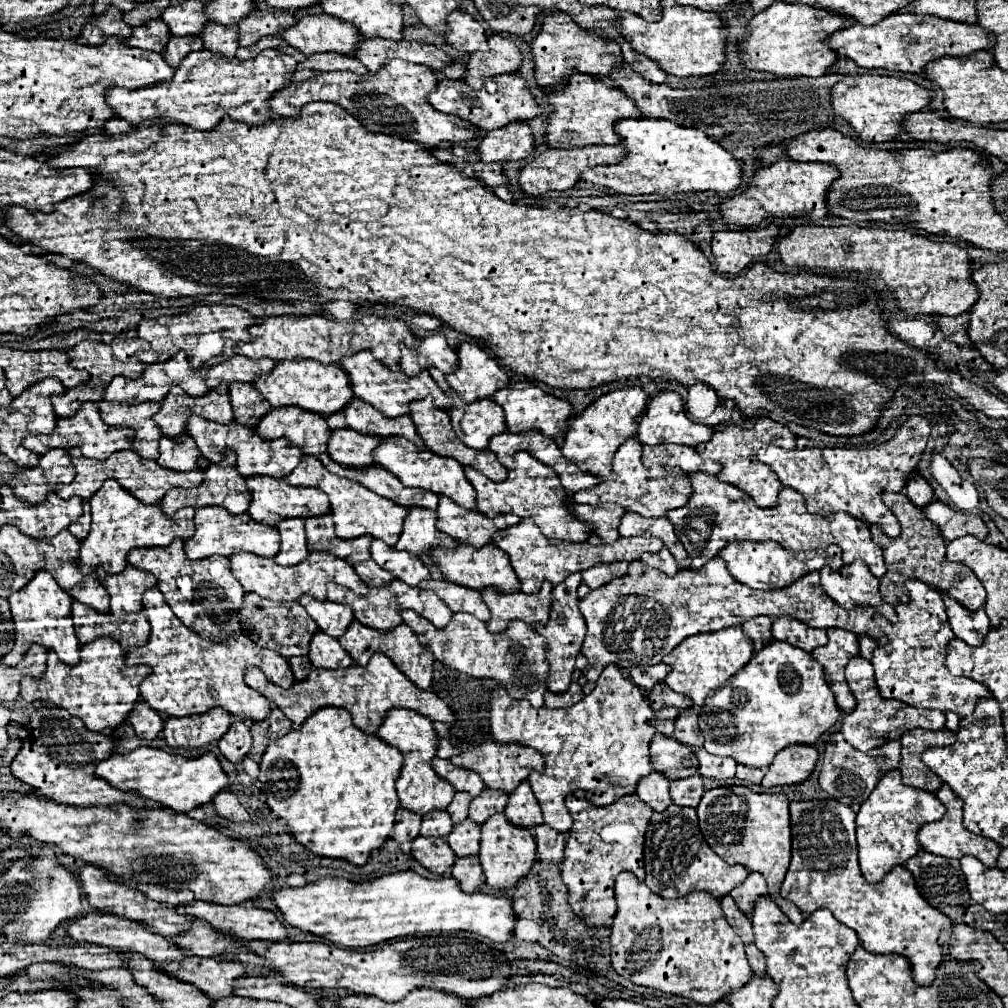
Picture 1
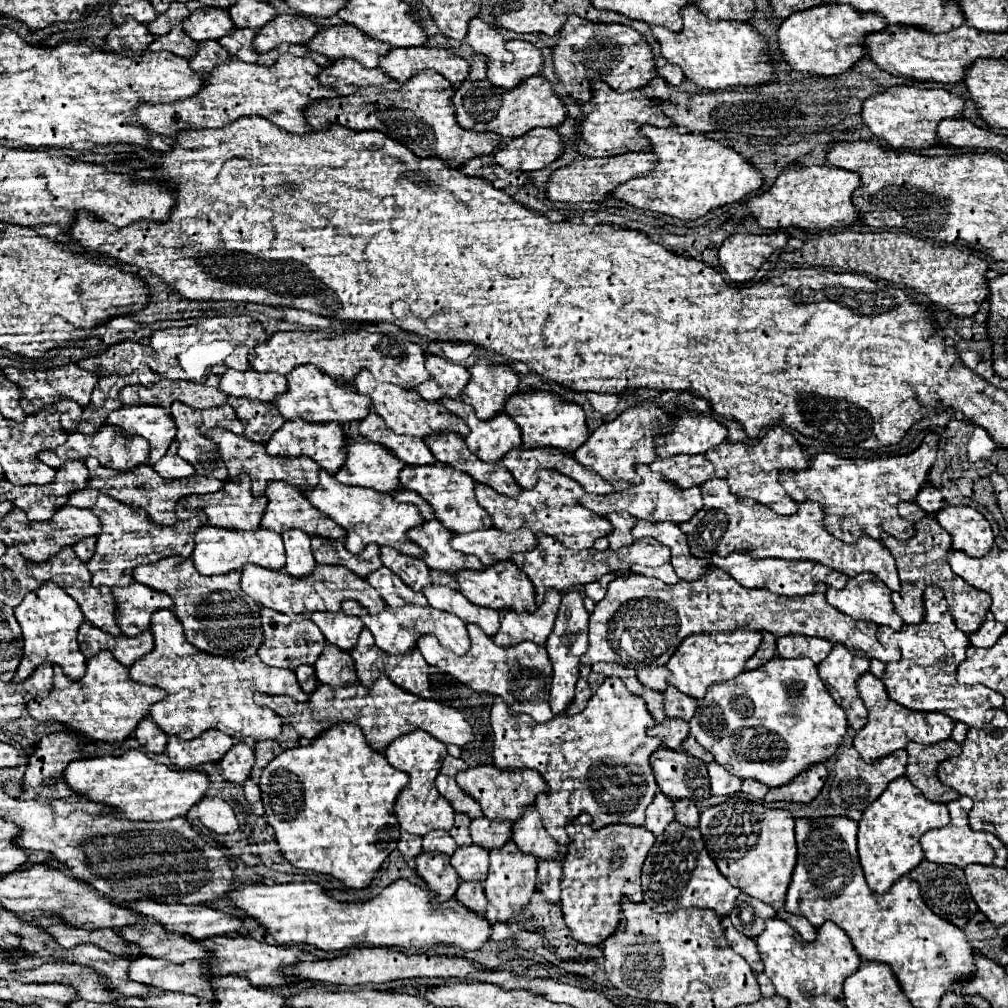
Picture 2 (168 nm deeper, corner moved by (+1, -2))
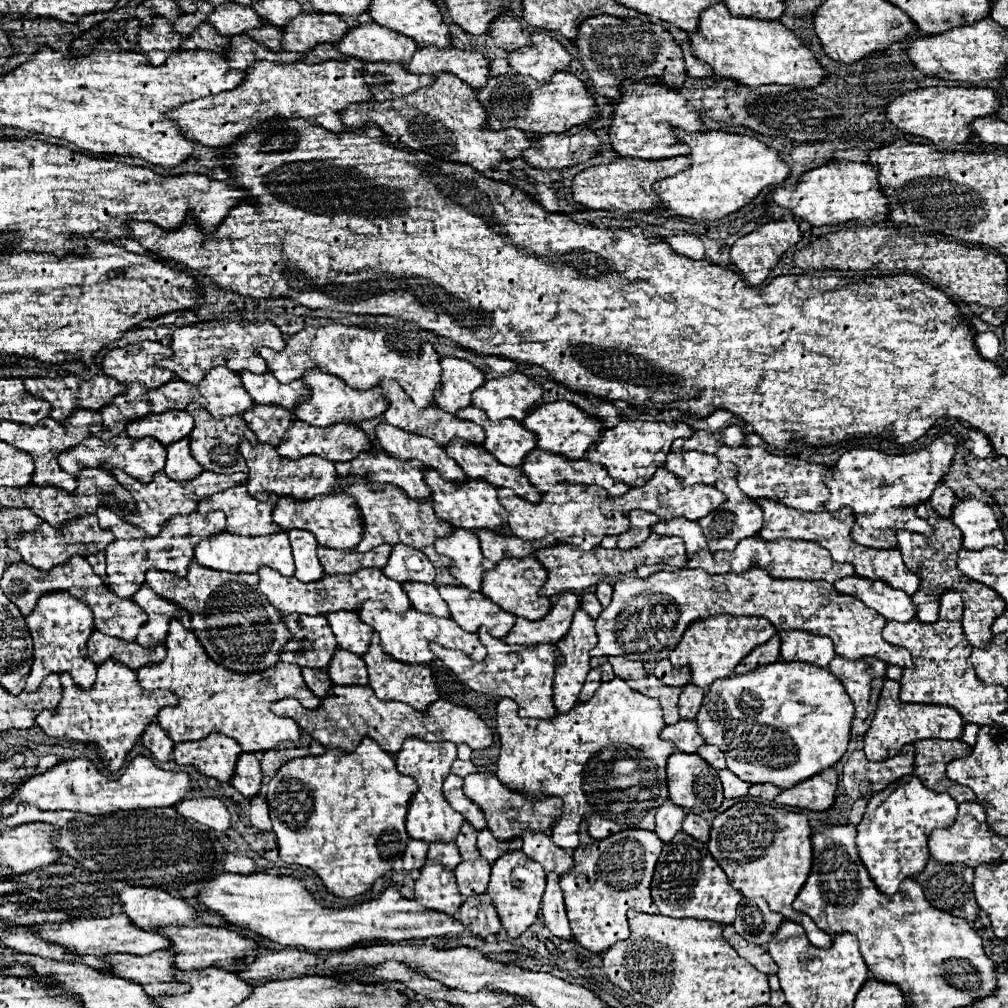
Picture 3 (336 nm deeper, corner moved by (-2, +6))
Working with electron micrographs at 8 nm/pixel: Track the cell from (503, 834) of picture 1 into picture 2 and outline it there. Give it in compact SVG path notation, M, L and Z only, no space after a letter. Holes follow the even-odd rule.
M507 841L501 849L495 849L493 853L489 853L489 857L491 867L483 889L489 903L497 909L497 921L507 923L529 905L531 895L537 889L537 859L533 855L523 855L513 841Z

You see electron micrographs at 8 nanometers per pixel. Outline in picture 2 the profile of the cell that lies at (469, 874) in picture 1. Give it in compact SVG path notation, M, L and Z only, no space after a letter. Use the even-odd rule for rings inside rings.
M461 881L455 899L461 901L461 905L465 905L469 911L473 911L473 913L485 917L485 911L487 911L487 897L485 897L485 893L483 893L483 885L481 885L481 883Z

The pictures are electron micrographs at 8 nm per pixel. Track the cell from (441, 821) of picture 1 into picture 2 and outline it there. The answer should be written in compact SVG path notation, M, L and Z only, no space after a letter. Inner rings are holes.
M431 831L423 837L423 851L425 853L443 853L443 855L453 855L457 849L453 837L447 831Z

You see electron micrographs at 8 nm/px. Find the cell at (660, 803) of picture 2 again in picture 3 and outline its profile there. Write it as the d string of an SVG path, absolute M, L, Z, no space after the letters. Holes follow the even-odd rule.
M666 799L664 805L656 807L656 835L664 843L668 843L682 829L682 819L684 819L684 809Z

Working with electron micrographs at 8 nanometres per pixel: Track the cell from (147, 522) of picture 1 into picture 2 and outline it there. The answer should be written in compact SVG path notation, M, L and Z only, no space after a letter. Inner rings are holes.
M99 493L95 507L91 509L101 521L103 529L97 537L97 551L93 559L87 563L87 569L93 573L93 585L101 587L125 587L133 581L133 569L139 565L147 565L153 561L159 561L163 557L183 557L189 559L193 553L193 533L201 527L207 525L205 513L195 513L187 521L177 521L171 527L161 527L149 521L149 517L143 511L133 511L131 507ZM111 519L111 523L109 523Z

